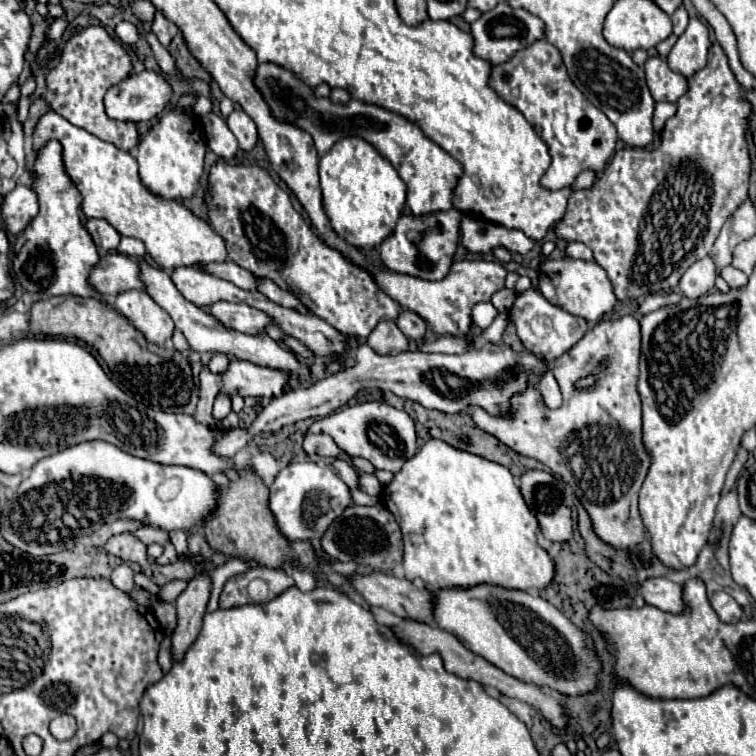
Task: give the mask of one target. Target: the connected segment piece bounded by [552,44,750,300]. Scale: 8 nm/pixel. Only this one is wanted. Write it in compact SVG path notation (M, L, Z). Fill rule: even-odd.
M718 44L710 48L706 68L688 78L688 92L676 104L678 112L660 132L660 148L650 150L648 154L642 154L638 148L622 148L614 152L594 188L572 192L568 198L566 216L552 228L558 238L584 242L592 250L594 260L608 272L618 300L634 300L656 292L676 290L680 276L686 272L686 258L704 258L718 238L726 218L748 198L750 158L744 134L750 104L744 100L744 92L728 66L724 50Z

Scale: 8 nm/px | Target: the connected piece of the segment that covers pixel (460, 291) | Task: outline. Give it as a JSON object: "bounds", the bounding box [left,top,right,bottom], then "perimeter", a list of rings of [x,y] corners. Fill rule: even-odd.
{"bounds":[374,260,506,336],"perimeter":[[[460,260],[452,264],[450,274],[440,282],[428,282],[422,278],[412,278],[406,274],[396,274],[390,270],[374,272],[376,282],[380,288],[394,298],[400,306],[406,306],[408,310],[420,314],[436,334],[452,334],[452,336],[468,336],[468,330],[472,326],[470,310],[476,302],[490,300],[490,296],[504,288],[506,270],[498,262],[488,260]]]}

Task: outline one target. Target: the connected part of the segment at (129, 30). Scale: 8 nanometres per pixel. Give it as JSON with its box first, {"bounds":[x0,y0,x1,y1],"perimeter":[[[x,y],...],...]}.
{"bounds":[114,22,140,44],"perimeter":[[[130,22],[118,24],[118,26],[114,28],[114,32],[116,32],[116,36],[118,36],[124,44],[134,44],[134,42],[138,42],[138,38],[140,38],[138,28],[136,28],[134,24],[130,24]]]}

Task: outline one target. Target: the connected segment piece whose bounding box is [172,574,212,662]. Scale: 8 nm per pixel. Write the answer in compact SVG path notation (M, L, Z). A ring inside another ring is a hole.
M198 574L198 578L188 582L188 588L178 596L176 610L178 610L178 624L172 634L172 658L174 662L182 660L186 648L198 638L202 628L202 618L206 614L206 604L210 596L210 578L206 574Z

